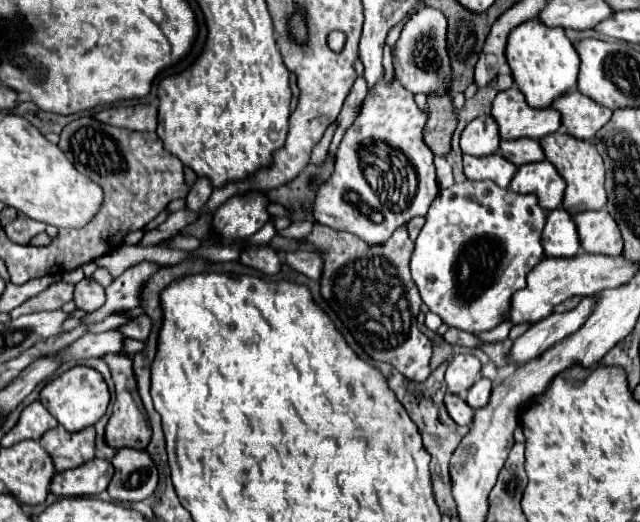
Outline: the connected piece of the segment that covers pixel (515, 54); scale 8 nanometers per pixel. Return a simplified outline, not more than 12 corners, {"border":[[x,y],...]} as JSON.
{"border":[[536,19],[508,35],[506,61],[530,107],[576,87],[562,27]]}

